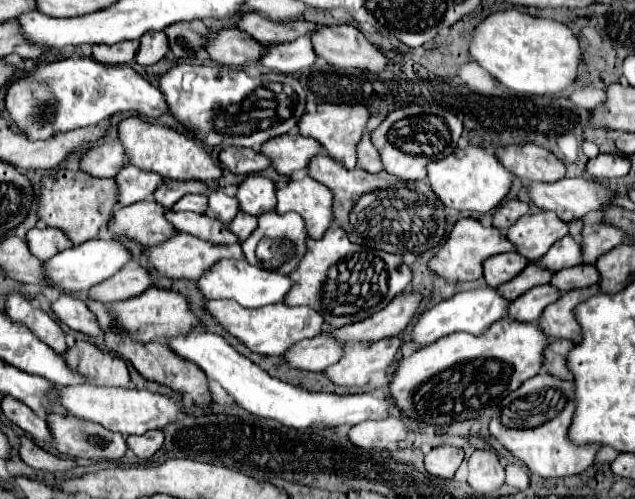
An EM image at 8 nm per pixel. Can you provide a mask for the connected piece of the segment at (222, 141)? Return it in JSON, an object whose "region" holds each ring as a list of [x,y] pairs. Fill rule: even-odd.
{"region":[[[178,64],[160,78],[158,88],[170,112],[206,146],[260,148],[276,136],[294,132],[306,114],[306,90],[290,74],[268,72],[254,78],[228,66]]]}

